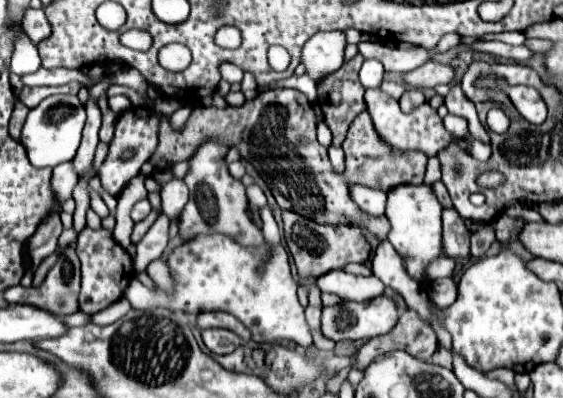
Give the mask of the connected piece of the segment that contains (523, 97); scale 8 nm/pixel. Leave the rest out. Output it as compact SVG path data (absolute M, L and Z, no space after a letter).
M516 86L516 88L508 88L506 90L508 96L512 96L512 104L516 106L516 110L532 124L542 124L546 120L546 104L540 96L540 92L536 88L528 88L528 86Z

